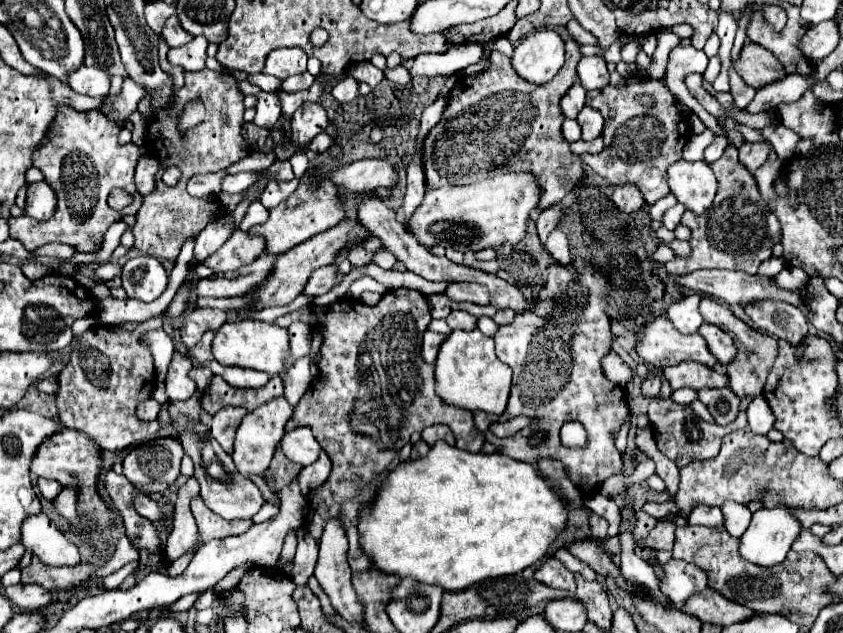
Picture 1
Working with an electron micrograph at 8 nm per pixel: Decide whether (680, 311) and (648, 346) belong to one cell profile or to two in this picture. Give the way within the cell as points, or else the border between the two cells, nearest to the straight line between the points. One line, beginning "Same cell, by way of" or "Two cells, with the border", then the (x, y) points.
Two cells, with the border (665, 314), (666, 317), (673, 323), (673, 326), (675, 326), (675, 328), (679, 330), (679, 332), (682, 332), (683, 334), (698, 333)

